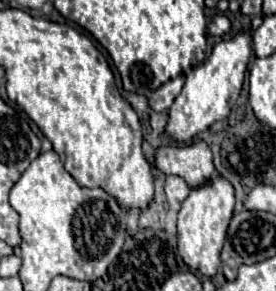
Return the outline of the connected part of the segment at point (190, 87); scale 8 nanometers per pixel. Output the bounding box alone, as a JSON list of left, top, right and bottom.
[167,29,253,141]

